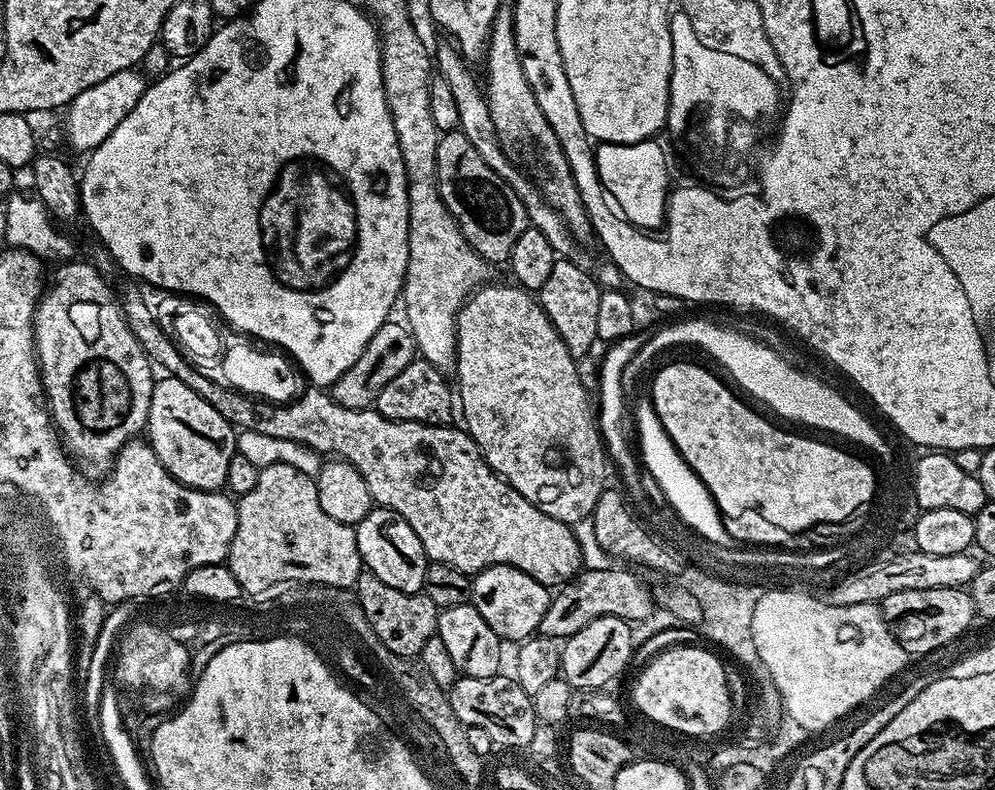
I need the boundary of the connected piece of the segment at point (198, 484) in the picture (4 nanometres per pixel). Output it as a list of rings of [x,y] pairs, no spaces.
[[[167,374],[152,385],[150,414],[146,429],[147,443],[178,482],[191,488],[215,492],[228,482],[230,458],[238,454],[238,432],[206,398],[194,394],[186,382]]]

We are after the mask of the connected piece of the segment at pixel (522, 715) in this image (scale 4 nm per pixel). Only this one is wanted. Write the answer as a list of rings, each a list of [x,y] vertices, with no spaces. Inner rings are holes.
[[[497,674],[492,677],[478,678],[461,675],[450,689],[450,699],[454,706],[454,714],[465,726],[482,726],[486,734],[490,734],[493,745],[505,744],[510,750],[517,750],[525,745],[525,740],[534,738],[538,725],[536,705],[533,697],[518,686],[511,675]]]

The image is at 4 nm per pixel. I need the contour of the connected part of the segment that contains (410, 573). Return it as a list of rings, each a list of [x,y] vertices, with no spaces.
[[[376,506],[370,514],[366,514],[366,518],[362,518],[360,524],[355,525],[355,529],[360,559],[367,571],[382,578],[386,586],[394,586],[394,590],[418,592],[423,589],[430,561],[418,534],[410,530],[410,522],[406,522],[402,514],[392,508]]]

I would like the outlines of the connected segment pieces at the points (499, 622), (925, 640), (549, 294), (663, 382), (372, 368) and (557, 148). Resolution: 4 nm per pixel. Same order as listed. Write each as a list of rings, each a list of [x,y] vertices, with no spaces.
[[[496,564],[493,568],[483,568],[471,577],[472,598],[470,603],[489,623],[490,629],[505,641],[523,642],[539,629],[542,614],[546,614],[550,592],[539,584],[530,574],[505,564]]]
[[[939,588],[938,590],[898,590],[898,594],[890,594],[879,601],[880,614],[888,624],[888,629],[897,640],[906,645],[909,657],[924,656],[927,652],[936,652],[947,646],[951,640],[956,640],[974,621],[972,597],[964,588]]]
[[[557,258],[554,270],[546,277],[546,283],[540,287],[538,299],[542,310],[550,318],[554,330],[558,330],[558,338],[566,342],[566,350],[574,357],[589,355],[591,349],[598,344],[598,298],[602,288],[597,277],[590,271],[583,272],[572,258]]]
[[[696,362],[666,365],[656,374],[650,390],[656,395],[656,404],[660,404],[660,416],[664,416],[668,432],[676,436],[676,444],[684,448],[684,456],[688,456],[688,460],[696,464],[700,475],[708,480],[708,488],[716,492],[716,500],[724,504],[724,512],[740,512],[740,508],[750,508],[759,519],[761,516],[765,520],[765,525],[773,529],[801,528],[804,531],[812,520],[849,521],[861,511],[862,502],[878,487],[878,480],[868,469],[866,461],[832,444],[823,444],[820,440],[795,436],[792,432],[775,428],[754,409],[747,408],[714,373],[699,368]]]
[[[390,318],[382,326],[378,326],[378,334],[374,334],[374,338],[366,342],[366,350],[358,354],[358,362],[354,362],[354,366],[350,366],[350,370],[346,370],[342,378],[332,383],[330,386],[332,401],[350,410],[371,409],[384,387],[393,378],[398,378],[398,374],[402,374],[402,370],[406,370],[406,366],[410,366],[410,362],[417,359],[417,356],[416,343],[407,323],[395,324],[395,319]]]
[[[511,7],[500,8],[494,18],[492,33],[488,39],[487,64],[486,95],[490,118],[494,118],[494,130],[498,130],[498,138],[502,142],[506,158],[510,158],[517,168],[523,170],[528,170],[531,164],[536,164],[534,183],[540,189],[542,199],[560,215],[569,233],[577,241],[591,237],[592,220],[588,217],[578,186],[574,182],[570,162],[566,162],[566,154],[558,142],[558,134],[550,130],[550,122],[546,122],[546,114],[542,114],[542,109],[538,107],[538,98],[534,98],[534,90],[530,90],[530,82],[526,82],[526,70],[522,70],[518,46],[514,42]]]

